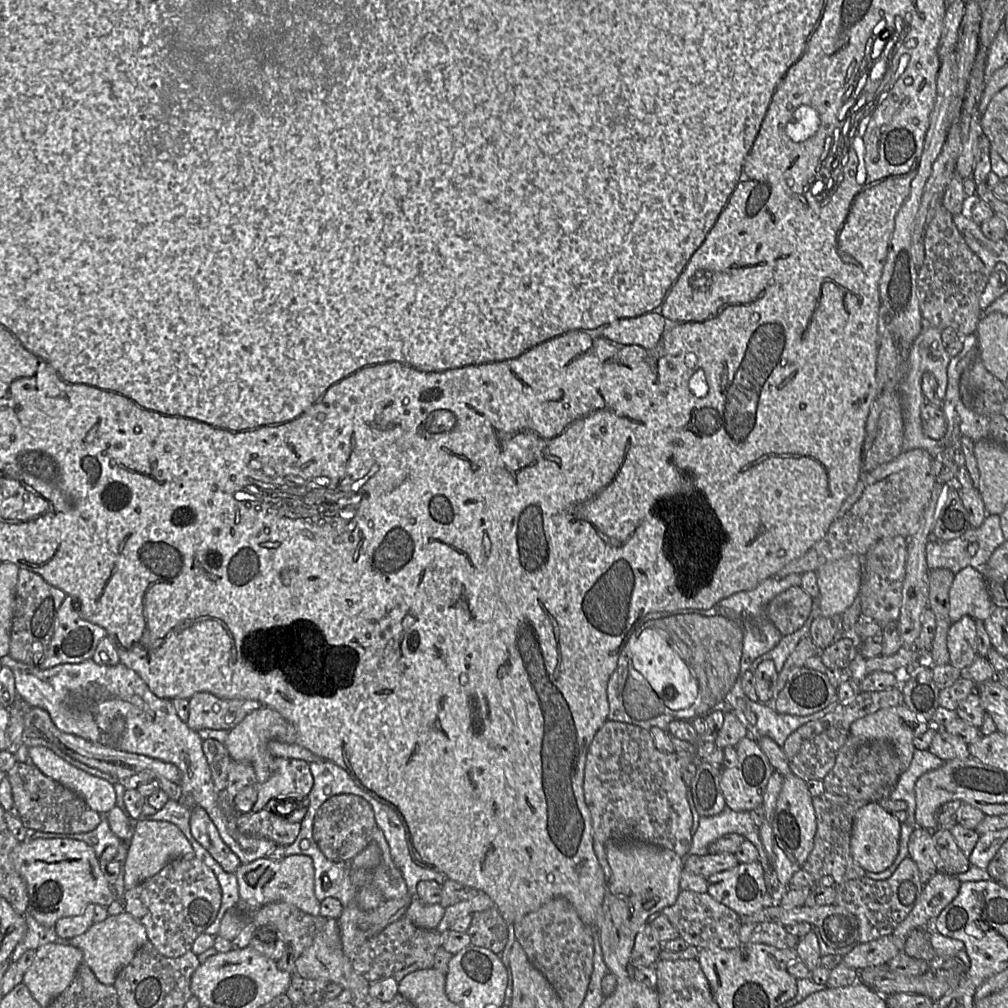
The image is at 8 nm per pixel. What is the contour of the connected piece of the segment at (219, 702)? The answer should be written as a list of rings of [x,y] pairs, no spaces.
[[[197,692],[189,698],[189,728],[230,730],[253,710],[261,707],[257,700],[219,698],[210,692]]]

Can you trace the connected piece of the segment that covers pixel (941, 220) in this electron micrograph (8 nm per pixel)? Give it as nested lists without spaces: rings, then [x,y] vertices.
[[[941,204],[937,205],[928,226],[925,259],[917,274],[917,292],[923,327],[933,326],[941,331],[954,329],[959,337],[976,336],[977,325],[983,315],[979,298],[987,283],[987,269],[969,248],[953,222],[953,215]]]

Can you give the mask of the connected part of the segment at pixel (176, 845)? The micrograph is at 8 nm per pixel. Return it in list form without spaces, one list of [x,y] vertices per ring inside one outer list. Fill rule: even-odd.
[[[164,820],[136,821],[124,861],[125,889],[131,889],[157,874],[168,862],[180,857],[194,857],[195,852],[185,834],[175,824]]]

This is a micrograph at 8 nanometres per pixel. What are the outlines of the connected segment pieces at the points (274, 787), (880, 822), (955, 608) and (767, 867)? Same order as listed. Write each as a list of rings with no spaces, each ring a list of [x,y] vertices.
[[[274,758],[272,774],[267,781],[258,784],[258,797],[251,811],[263,809],[271,799],[285,796],[306,798],[313,787],[313,776],[310,764],[304,760],[290,758]]]
[[[869,802],[855,814],[850,850],[853,860],[869,872],[883,872],[889,868],[899,851],[901,822],[877,802]]]
[[[971,566],[955,575],[949,590],[949,617],[952,624],[965,615],[985,621],[994,607],[984,575]]]
[[[726,806],[718,815],[700,817],[698,828],[692,836],[692,844],[688,854],[707,855],[711,843],[730,833],[743,835],[757,848],[758,862],[763,868],[767,889],[765,907],[778,906],[779,903],[772,903],[770,897],[772,866],[762,844],[759,828],[754,824],[749,812],[736,812]]]

